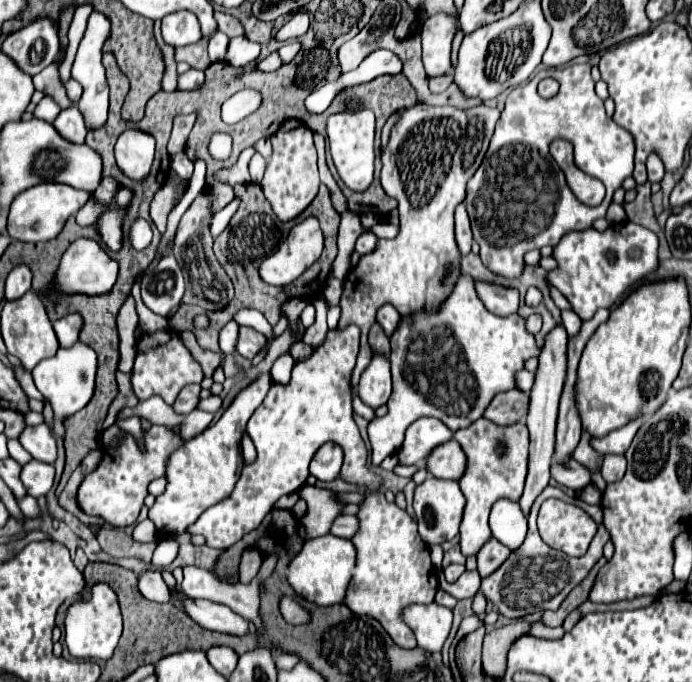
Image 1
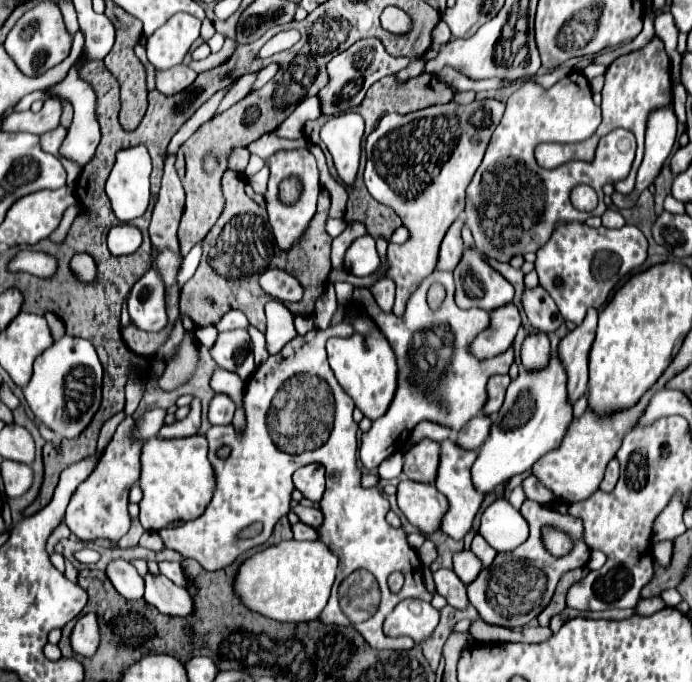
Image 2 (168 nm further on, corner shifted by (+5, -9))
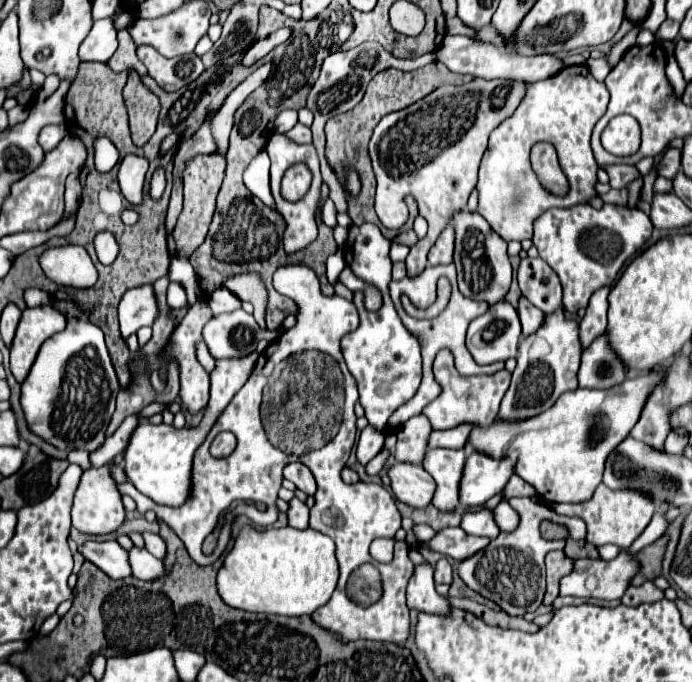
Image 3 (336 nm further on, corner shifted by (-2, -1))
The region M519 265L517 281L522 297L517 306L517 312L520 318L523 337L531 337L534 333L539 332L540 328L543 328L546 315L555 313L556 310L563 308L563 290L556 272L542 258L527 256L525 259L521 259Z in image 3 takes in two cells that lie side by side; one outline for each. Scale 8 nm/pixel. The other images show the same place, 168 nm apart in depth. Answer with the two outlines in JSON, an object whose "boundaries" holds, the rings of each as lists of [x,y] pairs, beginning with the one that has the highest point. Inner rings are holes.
{"boundaries":[[[[542,258],[521,259],[517,278],[521,294],[545,315],[563,308],[563,290],[559,277]]],[[[524,296],[520,298],[517,312],[520,318],[523,337],[531,337],[534,333],[539,332],[540,328],[543,328],[546,317],[545,313],[534,307]]]]}

